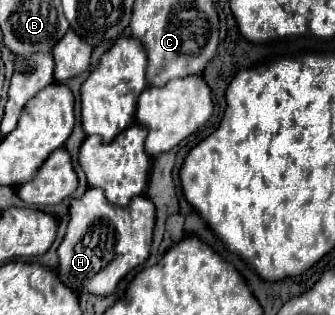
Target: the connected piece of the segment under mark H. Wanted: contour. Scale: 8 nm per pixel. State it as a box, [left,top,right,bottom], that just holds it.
[58,188,156,296]

